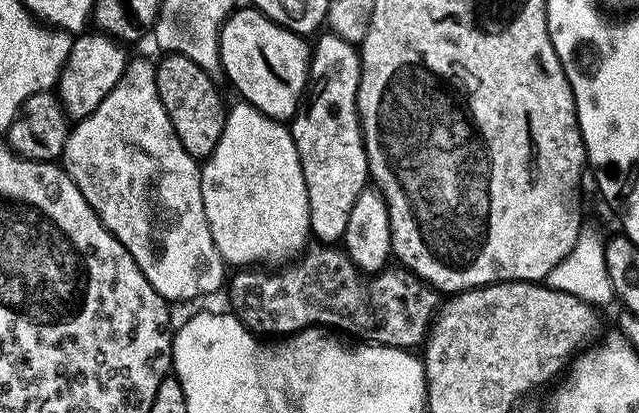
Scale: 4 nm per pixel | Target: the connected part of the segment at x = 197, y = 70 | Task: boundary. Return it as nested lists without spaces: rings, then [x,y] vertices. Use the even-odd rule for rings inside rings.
[[[167,55],[164,60],[163,64],[161,62],[158,64],[157,81],[161,101],[165,105],[165,113],[169,113],[169,121],[173,121],[173,129],[177,129],[177,137],[181,141],[181,145],[185,145],[185,153],[189,153],[189,157],[194,159],[206,161],[217,149],[217,145],[221,141],[221,133],[225,133],[229,114],[228,104],[223,104],[223,95],[219,92],[218,85],[215,84],[218,82],[209,73],[205,73],[205,69],[201,69],[201,65],[189,61],[189,57],[184,55]]]

